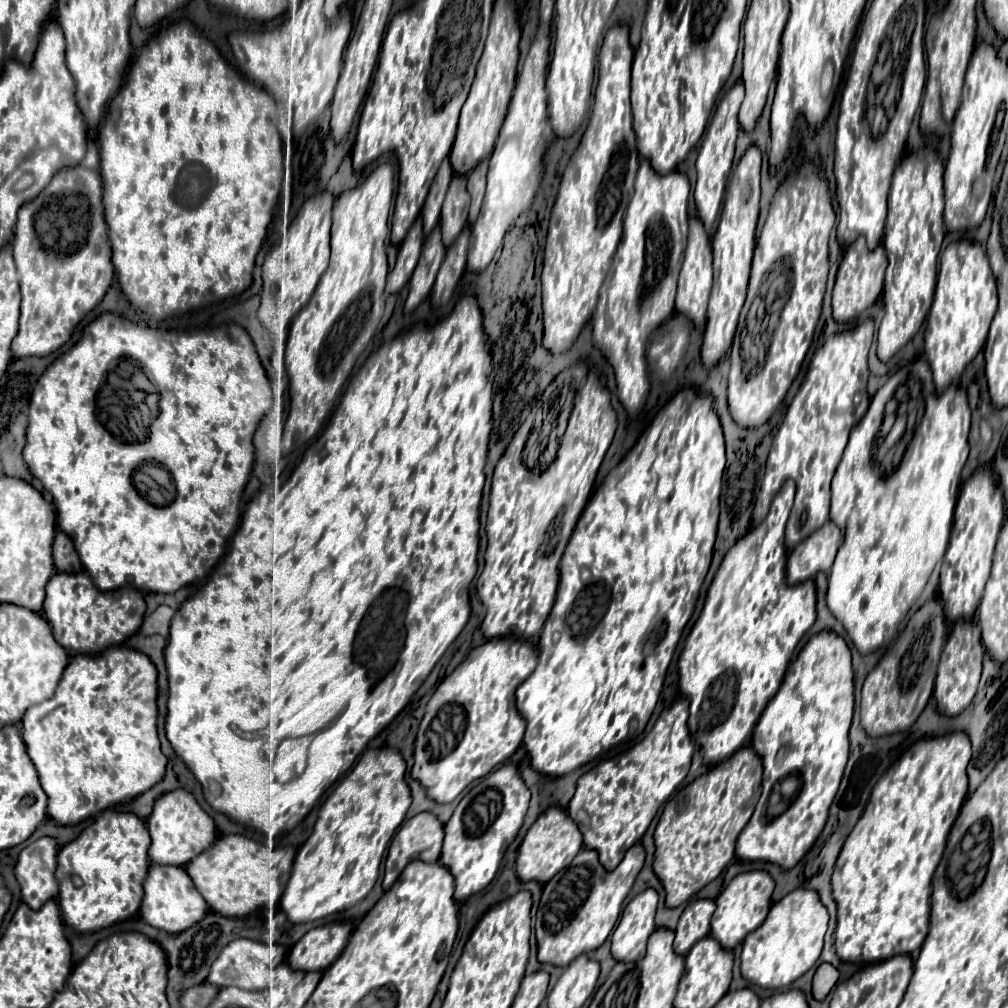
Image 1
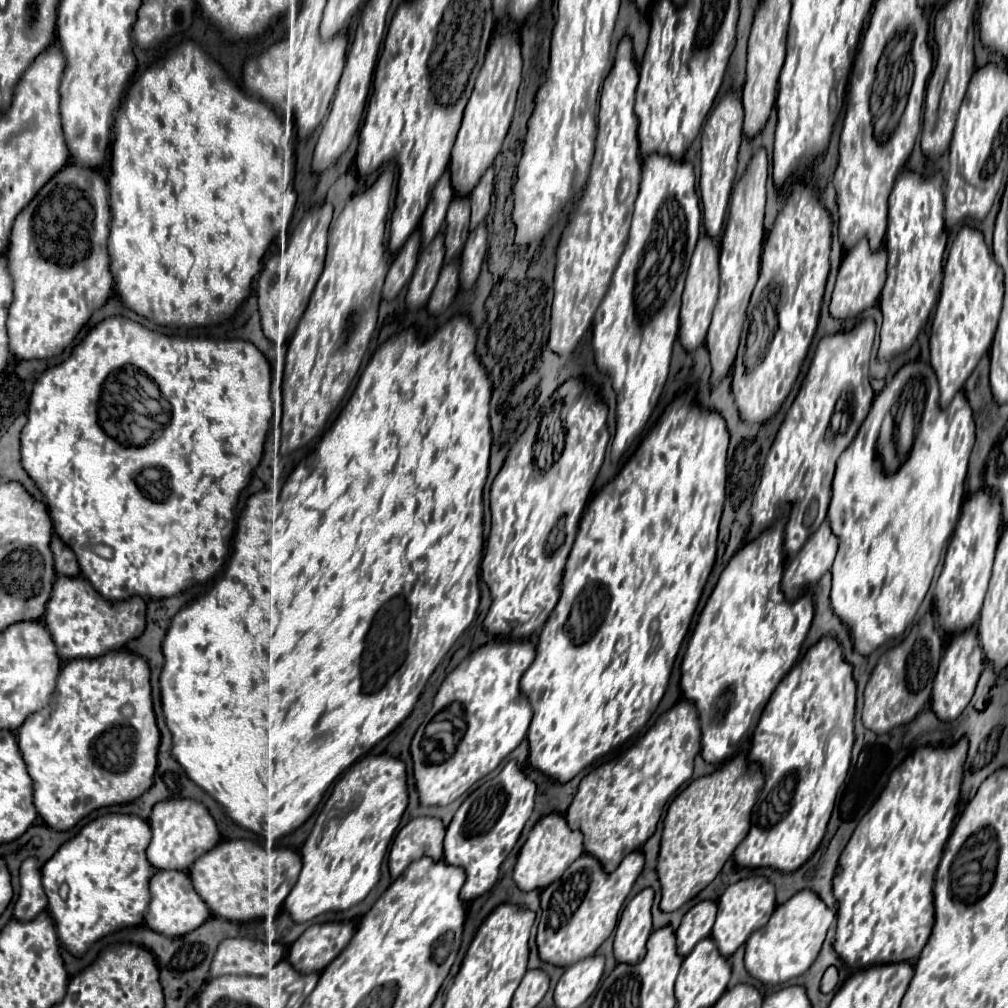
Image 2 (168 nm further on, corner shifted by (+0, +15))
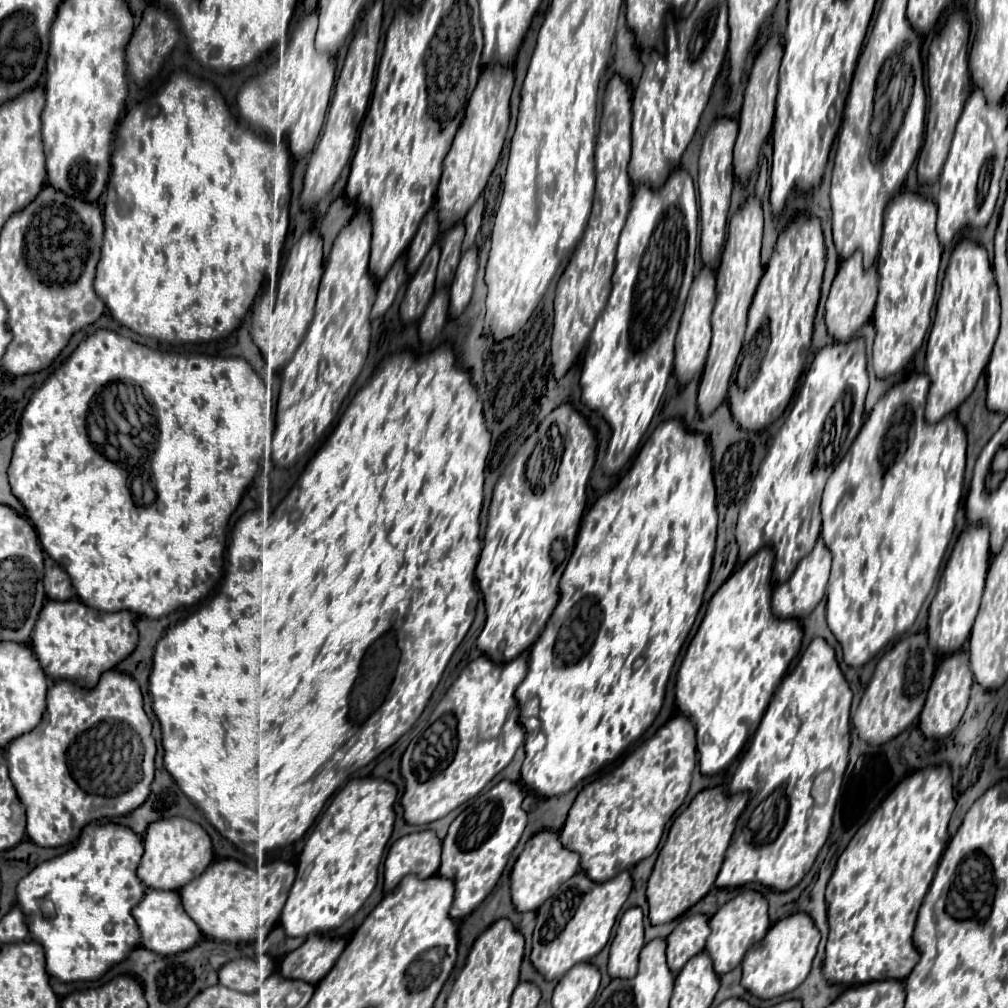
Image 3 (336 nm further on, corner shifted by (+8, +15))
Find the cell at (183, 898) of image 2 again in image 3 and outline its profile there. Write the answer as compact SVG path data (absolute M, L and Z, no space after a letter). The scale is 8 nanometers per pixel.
M147 889L145 897L139 901L139 905L133 909L133 917L141 931L141 943L147 949L153 949L161 955L173 955L181 953L185 949L191 949L201 939L201 931L197 923L185 913L179 893L159 891L159 889Z

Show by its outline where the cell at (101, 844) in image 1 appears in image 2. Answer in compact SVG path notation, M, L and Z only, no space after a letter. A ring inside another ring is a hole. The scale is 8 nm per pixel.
M107 815L107 817L99 817L93 823L87 823L77 837L73 837L71 841L67 841L65 845L61 845L61 849L41 867L41 875L43 875L43 889L45 895L49 899L47 903L47 911L55 923L57 929L57 937L61 941L61 945L75 957L83 957L89 947L127 927L137 927L143 923L145 917L145 909L149 905L149 879L153 875L153 867L149 865L147 857L145 857L145 849L149 845L149 837L151 837L151 829L149 823L133 817L133 815ZM67 883L69 885L69 897L67 901L63 901L59 897L59 887Z

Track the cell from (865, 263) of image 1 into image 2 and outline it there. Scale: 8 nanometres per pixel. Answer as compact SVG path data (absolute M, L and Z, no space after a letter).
M863 237L845 255L845 259L841 263L837 283L835 283L835 291L833 291L833 299L831 299L831 315L835 319L853 319L861 311L873 307L879 301L881 289L885 285L885 267L887 267L887 251L885 251L885 247L881 247L877 253L873 253L869 249L869 243Z

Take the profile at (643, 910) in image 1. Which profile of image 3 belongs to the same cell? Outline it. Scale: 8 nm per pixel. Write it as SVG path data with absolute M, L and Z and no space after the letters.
M631 907L623 913L615 937L609 949L609 975L611 977L635 977L639 951L643 941L643 913L639 907Z

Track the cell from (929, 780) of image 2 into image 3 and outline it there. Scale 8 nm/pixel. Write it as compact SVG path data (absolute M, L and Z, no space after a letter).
M935 765L917 769L907 775L899 785L883 799L883 803L871 813L871 817L853 835L835 871L827 883L827 915L829 915L829 941L825 953L825 977L831 983L861 985L881 979L905 979L915 963L919 951L913 943L913 927L921 901L931 885L941 853L949 841L947 823L955 807L951 769L949 765Z

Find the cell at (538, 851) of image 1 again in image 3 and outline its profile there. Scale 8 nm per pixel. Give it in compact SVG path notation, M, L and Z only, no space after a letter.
M543 829L535 833L521 855L517 857L513 871L511 871L511 897L517 911L535 911L545 897L551 897L557 887L573 877L573 873L579 871L579 857L571 849L565 849L559 841L559 835L555 831Z

